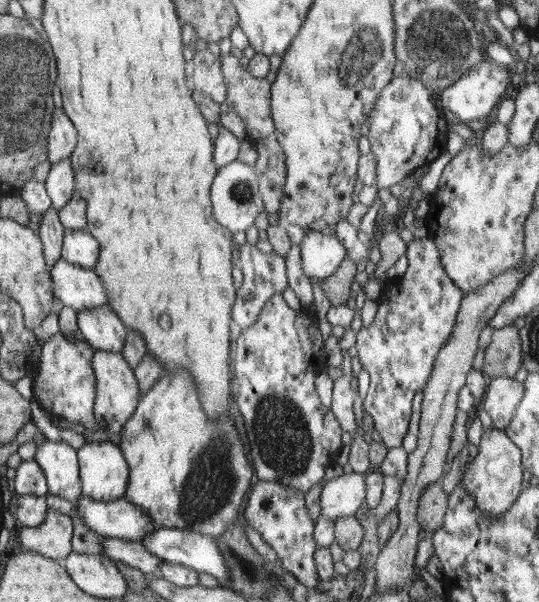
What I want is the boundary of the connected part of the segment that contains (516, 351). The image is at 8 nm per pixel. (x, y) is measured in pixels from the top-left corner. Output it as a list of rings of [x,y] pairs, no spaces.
[[[508,325],[492,330],[492,341],[485,350],[482,371],[490,378],[514,377],[522,362],[522,347],[519,330]]]

